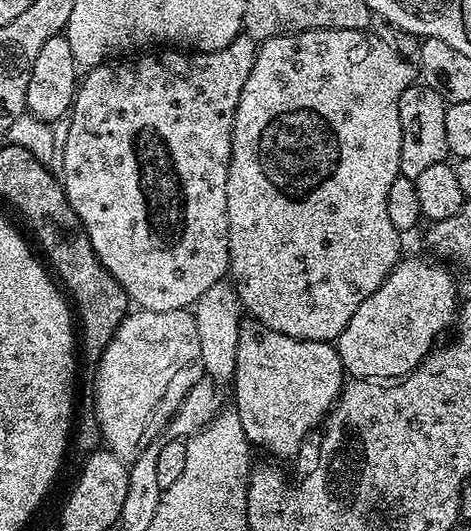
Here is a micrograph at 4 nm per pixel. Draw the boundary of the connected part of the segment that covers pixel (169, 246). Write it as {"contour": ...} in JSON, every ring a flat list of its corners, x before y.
{"contour":[[239,35,228,43,228,47,217,49,211,53,199,53,197,51,150,51,147,57,138,57,135,61,126,61,130,59,118,59,113,63,96,65,85,70,84,76,79,80,74,94,74,103,68,114,68,139,64,147,60,150,60,163,62,161,62,173,60,180,62,186,66,189,68,203,72,203,72,211,80,215,84,227,88,231,88,239,100,259,104,263,106,270,117,279,120,287,124,287,126,296,138,309,147,309,148,311,176,311,177,309,190,309,195,306,200,295,207,291,217,281,223,280,227,276,230,268,230,248,228,247,228,195,226,194,226,184,228,183,228,163,232,155,232,135,234,134,234,116,236,107,240,103,240,91,244,91,244,83,248,83,248,71,252,71,252,63,256,52,256,42,245,35]]}

